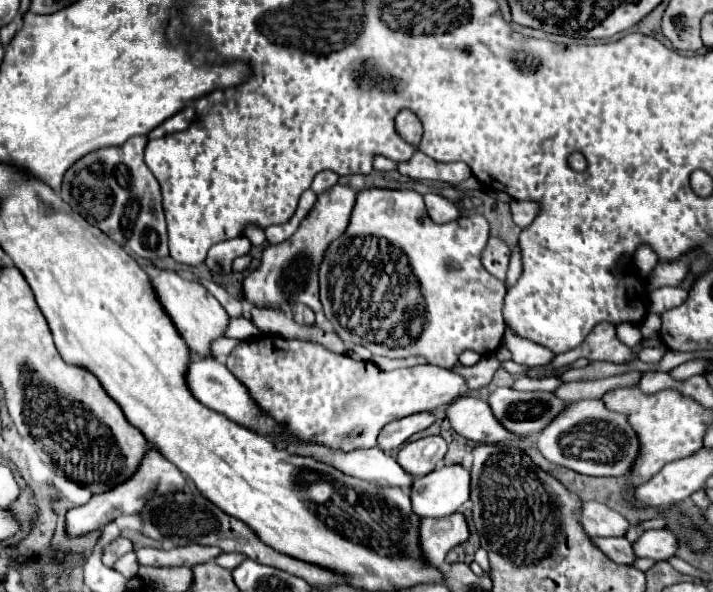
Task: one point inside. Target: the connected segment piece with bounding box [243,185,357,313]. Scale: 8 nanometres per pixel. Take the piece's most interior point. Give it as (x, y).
(287, 273)

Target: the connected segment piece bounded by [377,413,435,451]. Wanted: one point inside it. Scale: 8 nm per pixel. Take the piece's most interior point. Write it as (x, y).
(393, 435)

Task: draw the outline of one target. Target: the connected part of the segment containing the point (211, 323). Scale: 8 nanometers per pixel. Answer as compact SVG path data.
M161 271L151 277L155 283L155 291L159 291L159 299L163 299L163 307L167 307L171 319L175 319L179 331L183 331L183 339L187 339L187 345L191 351L195 351L201 357L211 357L211 345L215 339L225 337L225 327L229 325L229 313L223 309L223 305L197 281L187 281L175 271Z

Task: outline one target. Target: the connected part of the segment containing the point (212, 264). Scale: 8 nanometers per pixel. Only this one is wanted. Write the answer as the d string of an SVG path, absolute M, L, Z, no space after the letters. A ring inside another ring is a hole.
M235 237L227 239L223 243L217 243L209 249L209 255L205 259L207 267L213 273L231 273L231 261L239 255L247 255L251 249L251 241L247 237Z

